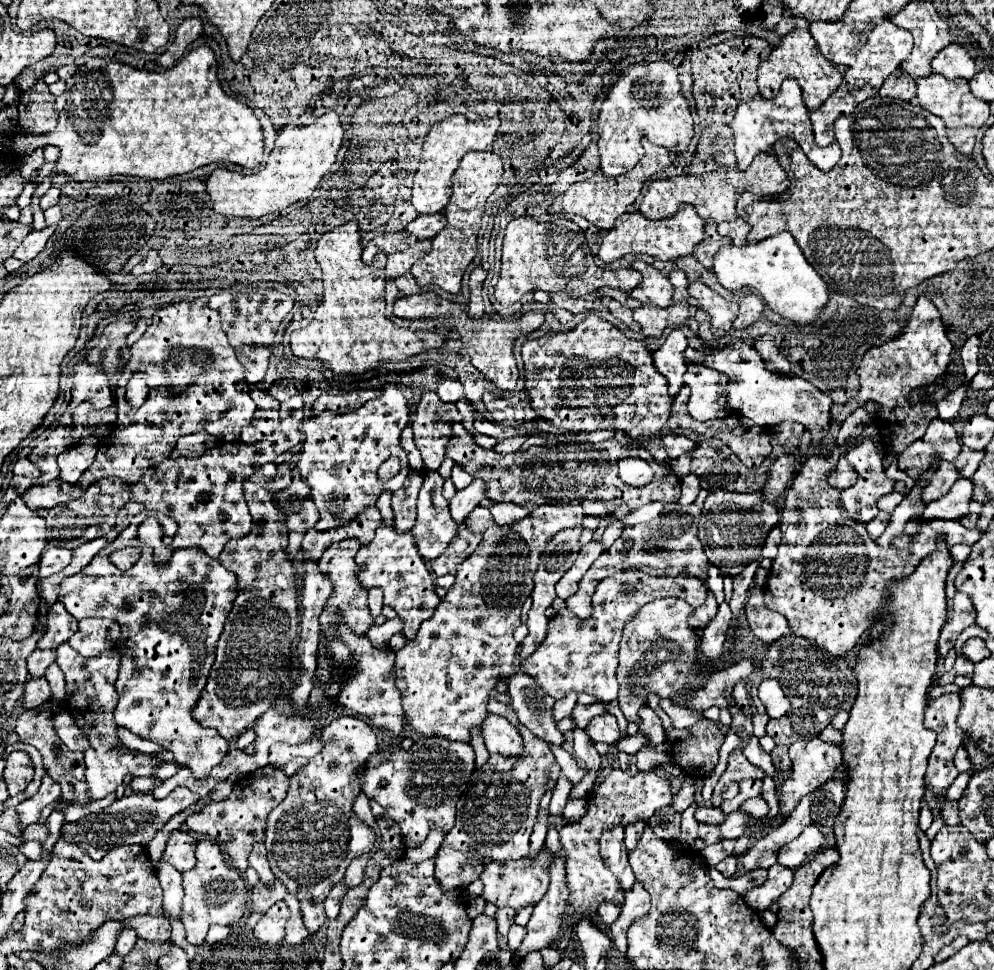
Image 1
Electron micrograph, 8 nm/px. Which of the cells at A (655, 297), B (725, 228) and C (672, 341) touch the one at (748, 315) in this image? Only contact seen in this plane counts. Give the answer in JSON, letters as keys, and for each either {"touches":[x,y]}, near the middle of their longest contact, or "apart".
{"A":"apart","B":"apart","C":"apart"}

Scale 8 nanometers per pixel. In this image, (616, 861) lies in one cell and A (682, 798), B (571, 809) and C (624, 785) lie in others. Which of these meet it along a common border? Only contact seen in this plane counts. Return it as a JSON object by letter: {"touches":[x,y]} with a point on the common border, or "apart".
{"A":"apart","B":"apart","C":{"touches":[603,860]}}

